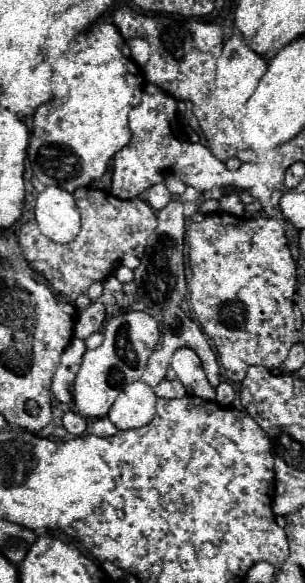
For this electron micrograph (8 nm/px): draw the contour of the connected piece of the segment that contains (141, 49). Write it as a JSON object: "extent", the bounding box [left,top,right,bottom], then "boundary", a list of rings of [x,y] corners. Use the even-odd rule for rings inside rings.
{"extent":[128,39,150,65],"boundary":[[[130,39],[128,41],[130,49],[132,49],[132,57],[144,65],[150,59],[150,43],[146,43],[146,39]]]}

